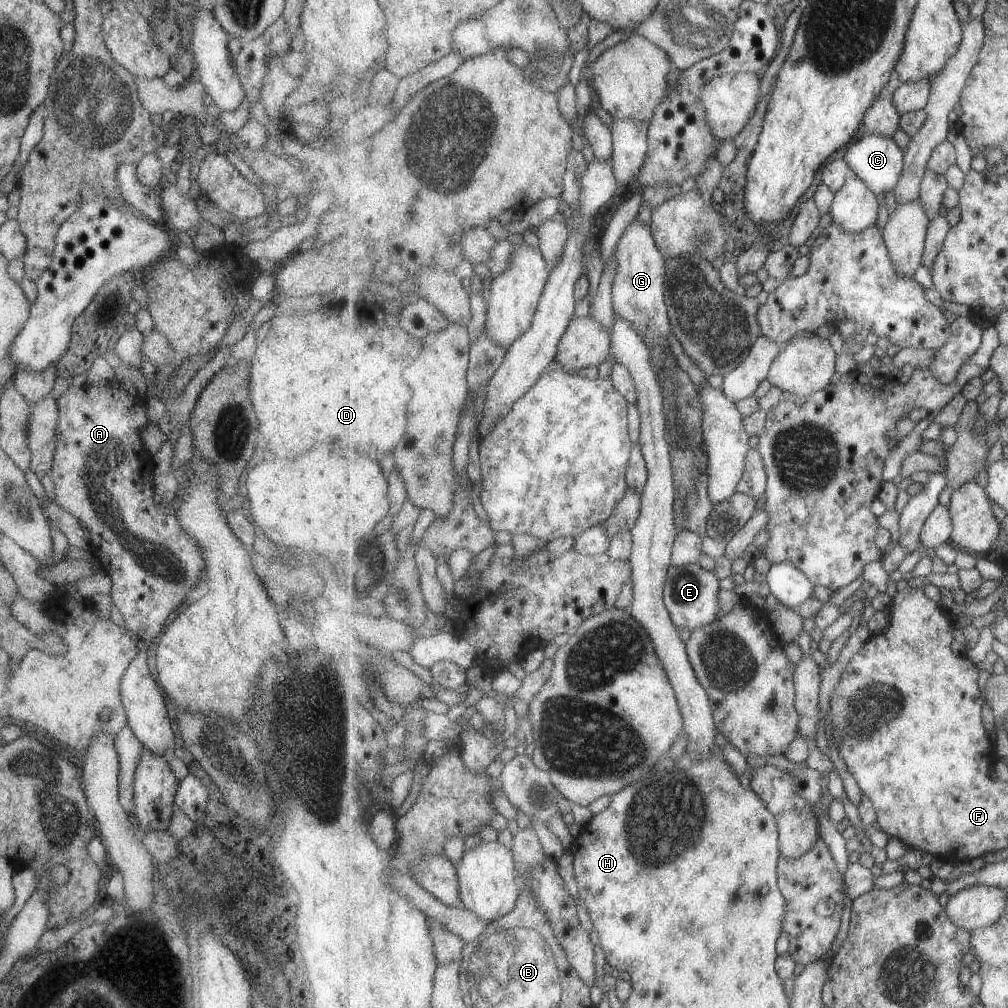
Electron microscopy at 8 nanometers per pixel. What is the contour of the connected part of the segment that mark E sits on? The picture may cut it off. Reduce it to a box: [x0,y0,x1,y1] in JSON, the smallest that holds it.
[664,562,721,634]

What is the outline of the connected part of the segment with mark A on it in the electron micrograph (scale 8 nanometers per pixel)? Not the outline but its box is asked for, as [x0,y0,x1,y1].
[50,382,203,644]

